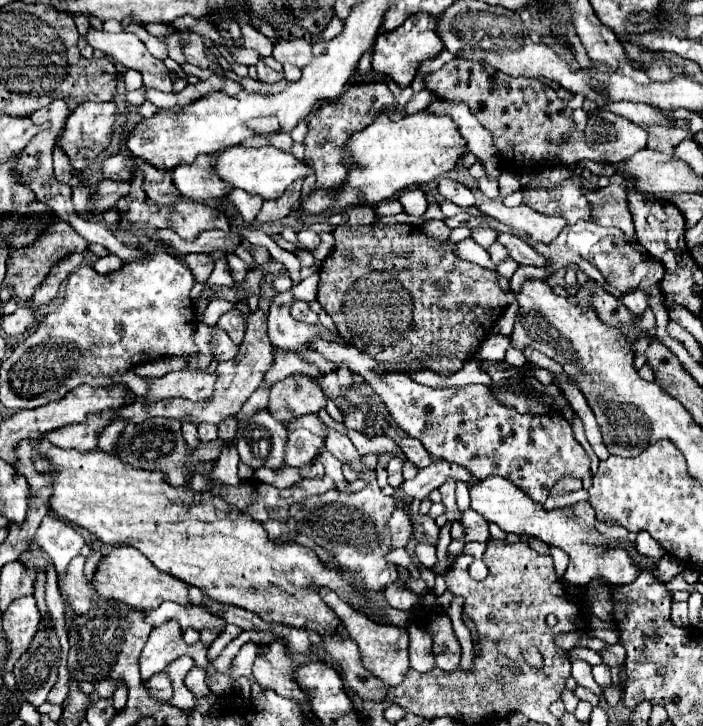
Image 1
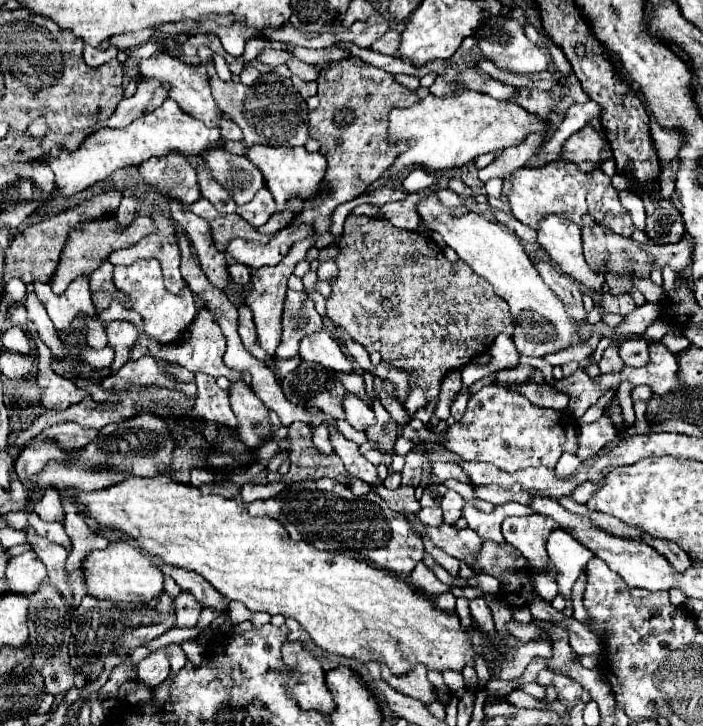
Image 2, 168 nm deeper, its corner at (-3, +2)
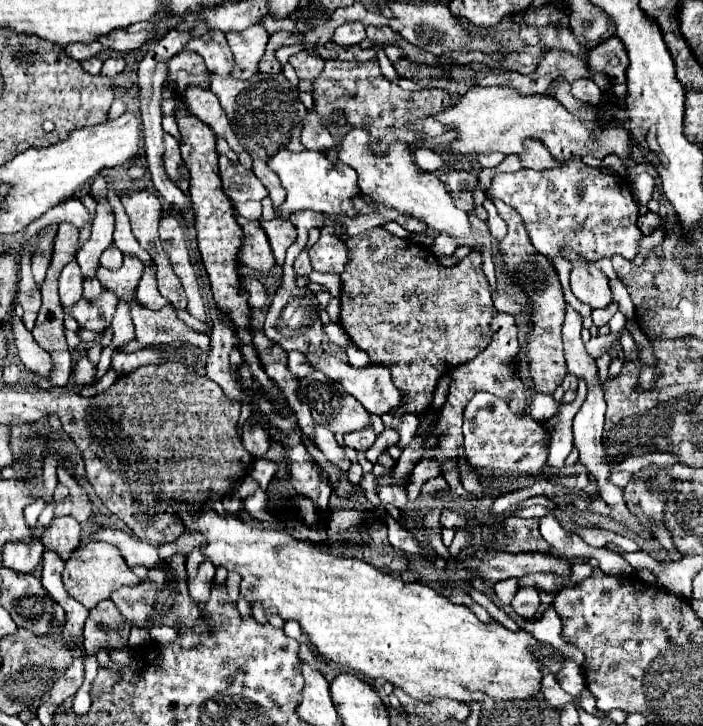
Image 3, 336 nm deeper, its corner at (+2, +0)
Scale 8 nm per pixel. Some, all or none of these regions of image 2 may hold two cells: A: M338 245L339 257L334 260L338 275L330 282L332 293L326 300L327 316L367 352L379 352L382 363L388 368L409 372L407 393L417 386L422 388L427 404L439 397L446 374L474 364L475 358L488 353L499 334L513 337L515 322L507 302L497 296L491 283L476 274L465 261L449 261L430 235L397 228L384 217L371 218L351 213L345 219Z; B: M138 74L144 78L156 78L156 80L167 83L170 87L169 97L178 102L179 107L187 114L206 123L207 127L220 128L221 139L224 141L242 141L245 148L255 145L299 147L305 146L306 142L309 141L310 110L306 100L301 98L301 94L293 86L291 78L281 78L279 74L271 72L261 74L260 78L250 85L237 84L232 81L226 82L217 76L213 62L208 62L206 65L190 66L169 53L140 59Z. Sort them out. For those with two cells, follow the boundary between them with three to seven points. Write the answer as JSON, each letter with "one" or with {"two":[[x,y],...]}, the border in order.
{"A":"one","B":{"two":[[206,65],[205,69],[211,95],[216,105],[236,123],[242,140]]}}

